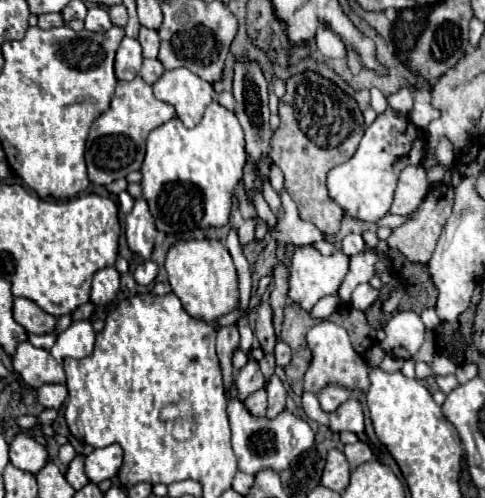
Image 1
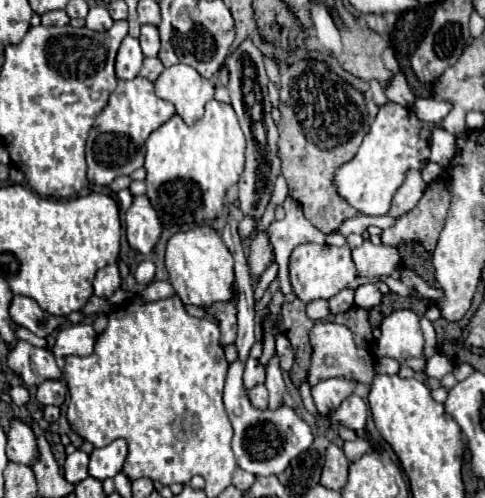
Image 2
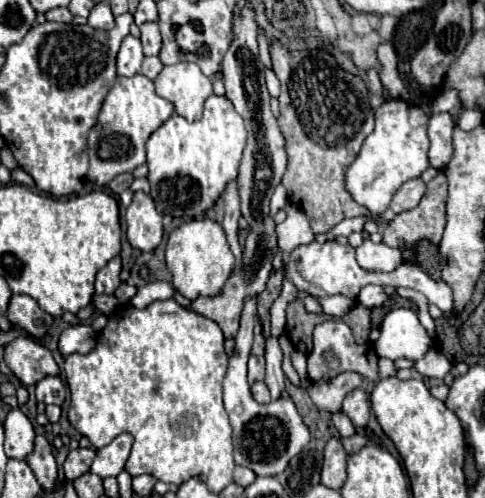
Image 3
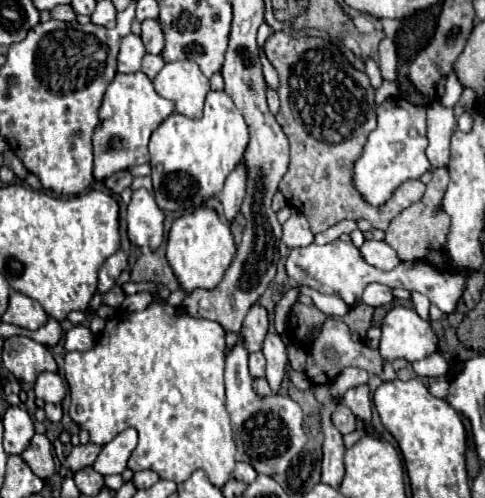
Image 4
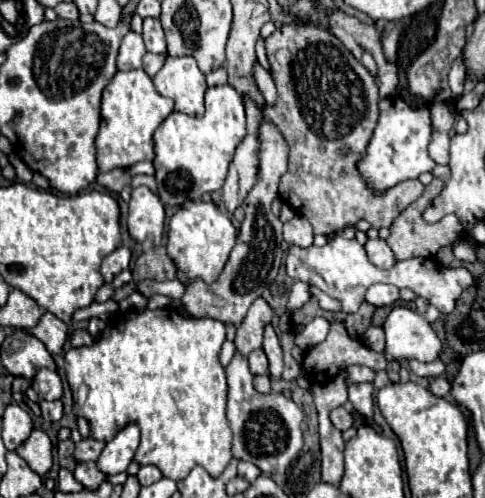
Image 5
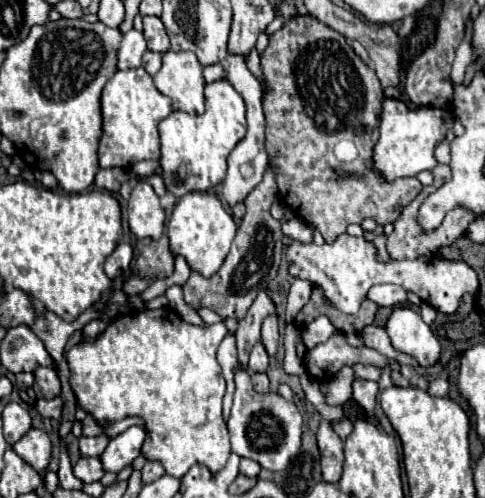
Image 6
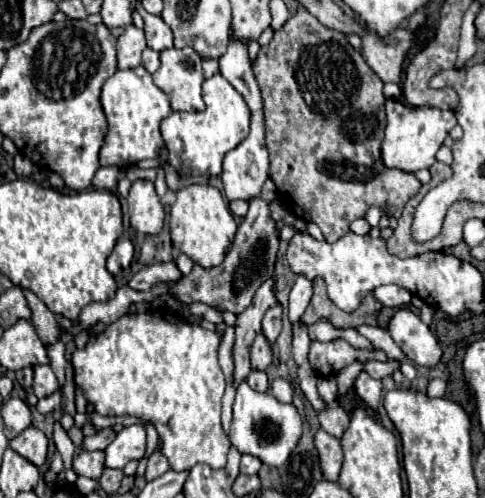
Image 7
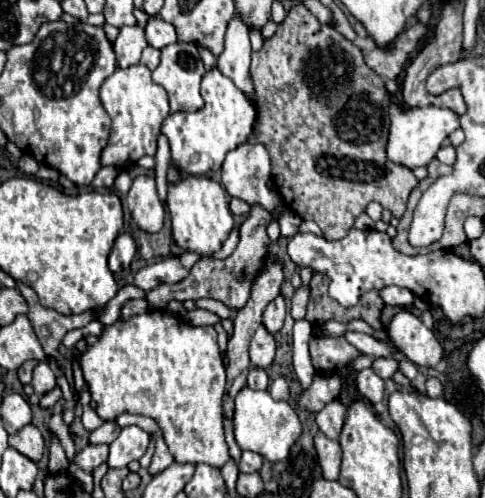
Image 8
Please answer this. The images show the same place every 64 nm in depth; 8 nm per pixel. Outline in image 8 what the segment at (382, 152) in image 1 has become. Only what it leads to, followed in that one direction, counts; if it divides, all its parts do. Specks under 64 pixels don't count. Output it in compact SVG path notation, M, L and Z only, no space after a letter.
M394 102L390 104L390 132L386 144L386 156L394 164L402 164L410 170L418 166L428 166L436 152L440 150L442 142L448 138L450 132L460 128L460 116L448 108L426 106L426 108L400 108Z

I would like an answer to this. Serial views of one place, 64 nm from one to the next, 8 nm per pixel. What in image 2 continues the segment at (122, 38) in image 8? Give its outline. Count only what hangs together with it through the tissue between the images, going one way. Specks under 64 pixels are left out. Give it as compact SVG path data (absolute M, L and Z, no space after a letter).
M126 36L116 56L116 76L122 80L136 78L142 68L142 60L144 56L140 50L140 42L132 36Z

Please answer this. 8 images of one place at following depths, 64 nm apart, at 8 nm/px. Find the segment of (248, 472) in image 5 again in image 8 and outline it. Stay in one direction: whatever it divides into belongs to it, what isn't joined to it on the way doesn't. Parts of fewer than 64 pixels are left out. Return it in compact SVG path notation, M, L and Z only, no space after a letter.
M242 452L238 470L240 472L258 472L262 466L262 456L256 456L254 452Z

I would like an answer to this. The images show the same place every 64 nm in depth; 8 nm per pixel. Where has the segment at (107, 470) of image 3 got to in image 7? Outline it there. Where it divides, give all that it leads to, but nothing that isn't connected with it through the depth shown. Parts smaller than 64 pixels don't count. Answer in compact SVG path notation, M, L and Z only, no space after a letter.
M126 426L116 434L114 442L104 450L106 468L124 468L130 460L140 460L146 452L146 432L144 426Z

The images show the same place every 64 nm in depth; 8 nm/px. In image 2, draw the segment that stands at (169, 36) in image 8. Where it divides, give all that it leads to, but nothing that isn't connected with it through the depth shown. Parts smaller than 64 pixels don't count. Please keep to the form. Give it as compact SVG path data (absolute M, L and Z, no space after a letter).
M142 26L142 34L140 34L140 44L142 44L142 52L144 56L158 56L160 50L160 36L158 36L158 28L156 26Z

